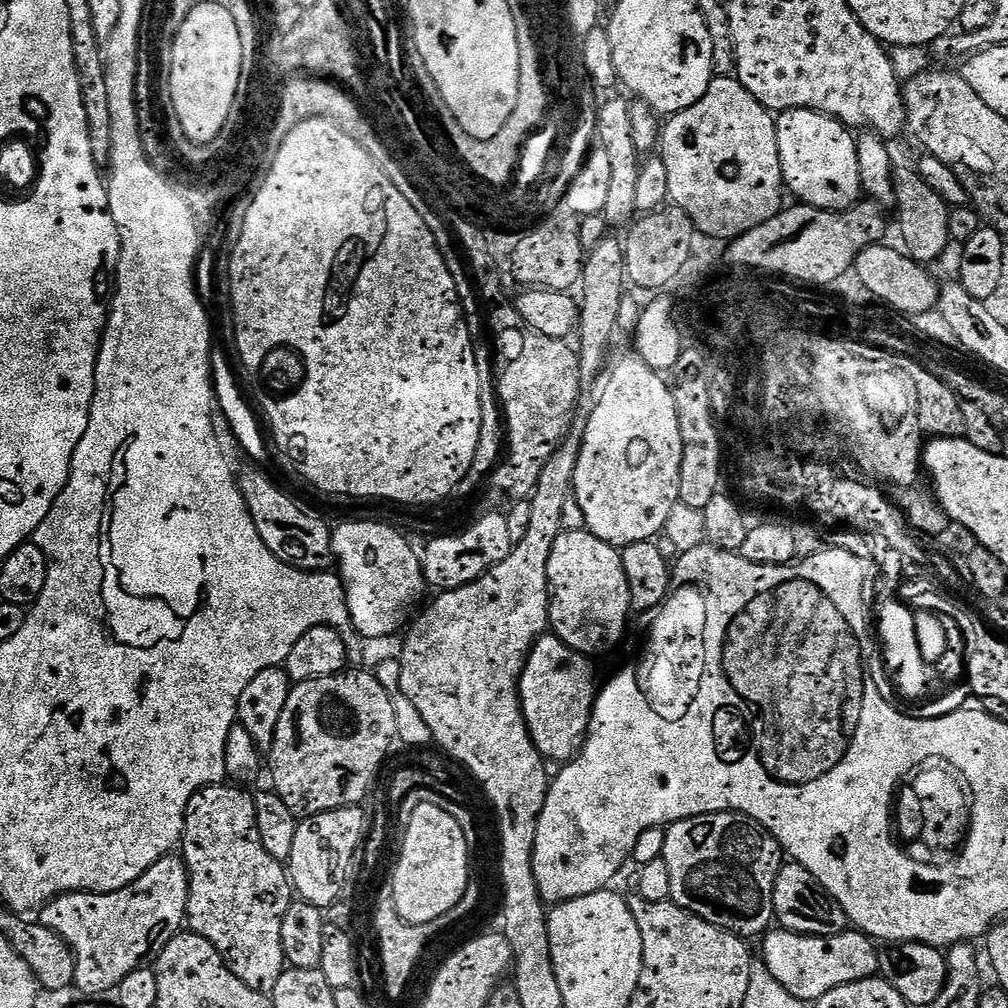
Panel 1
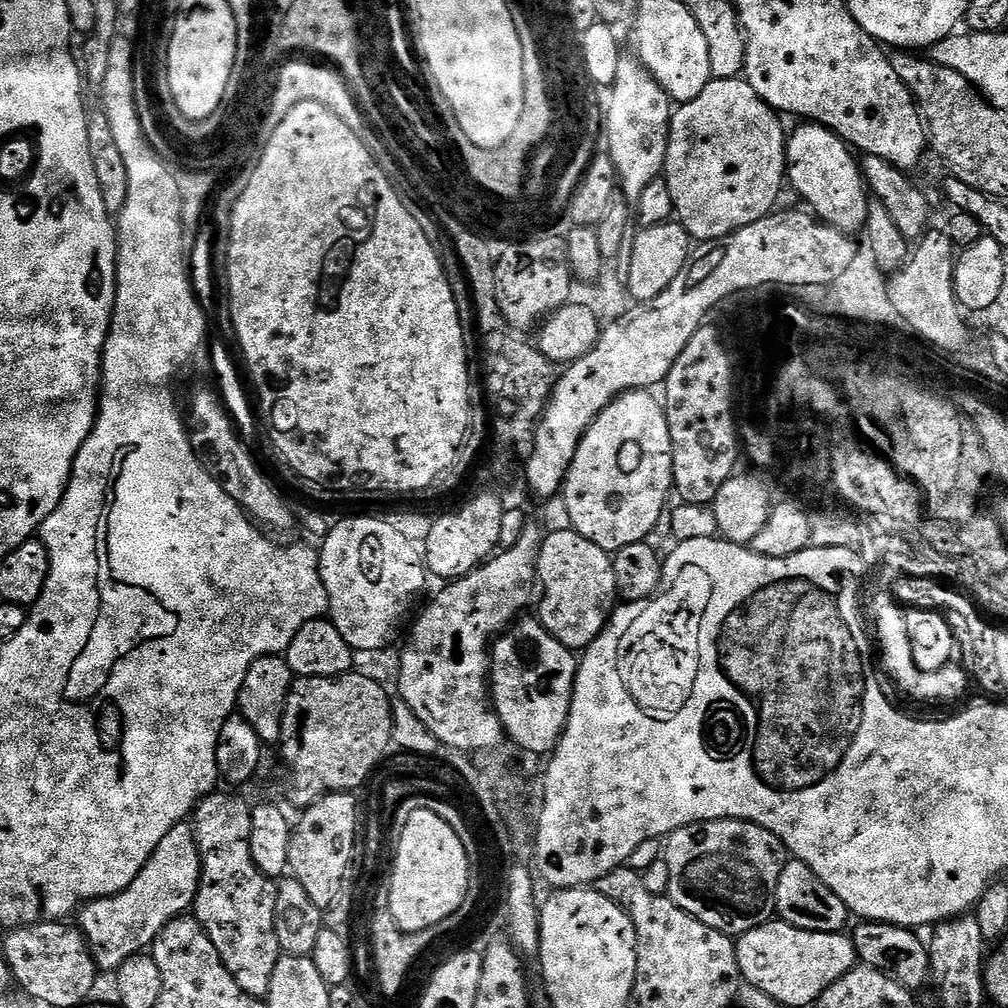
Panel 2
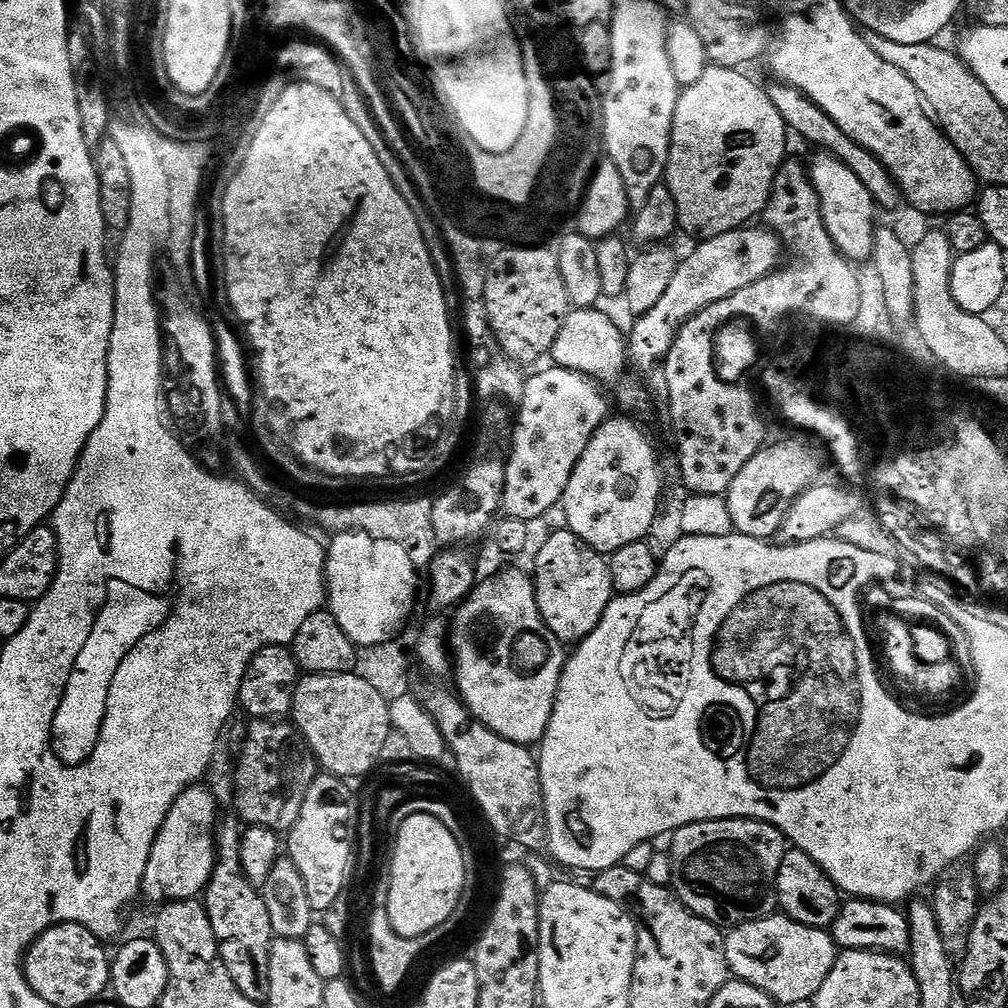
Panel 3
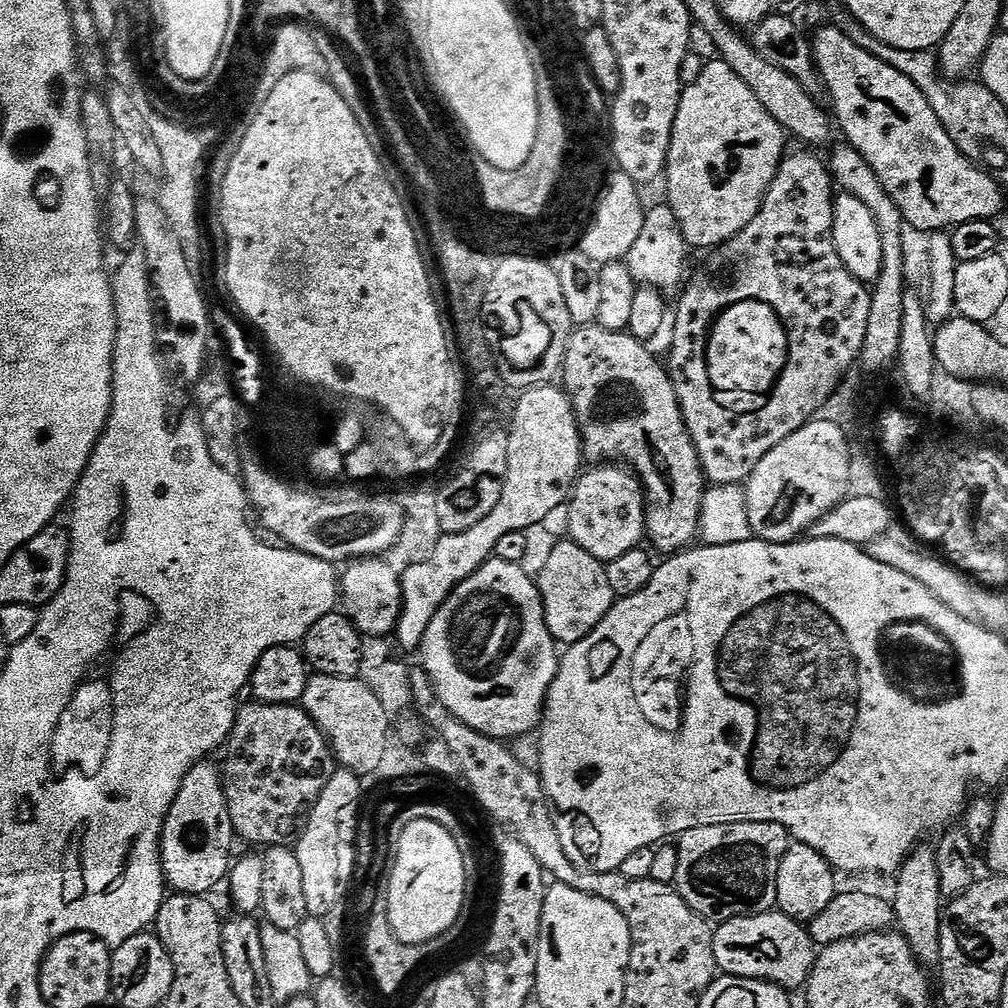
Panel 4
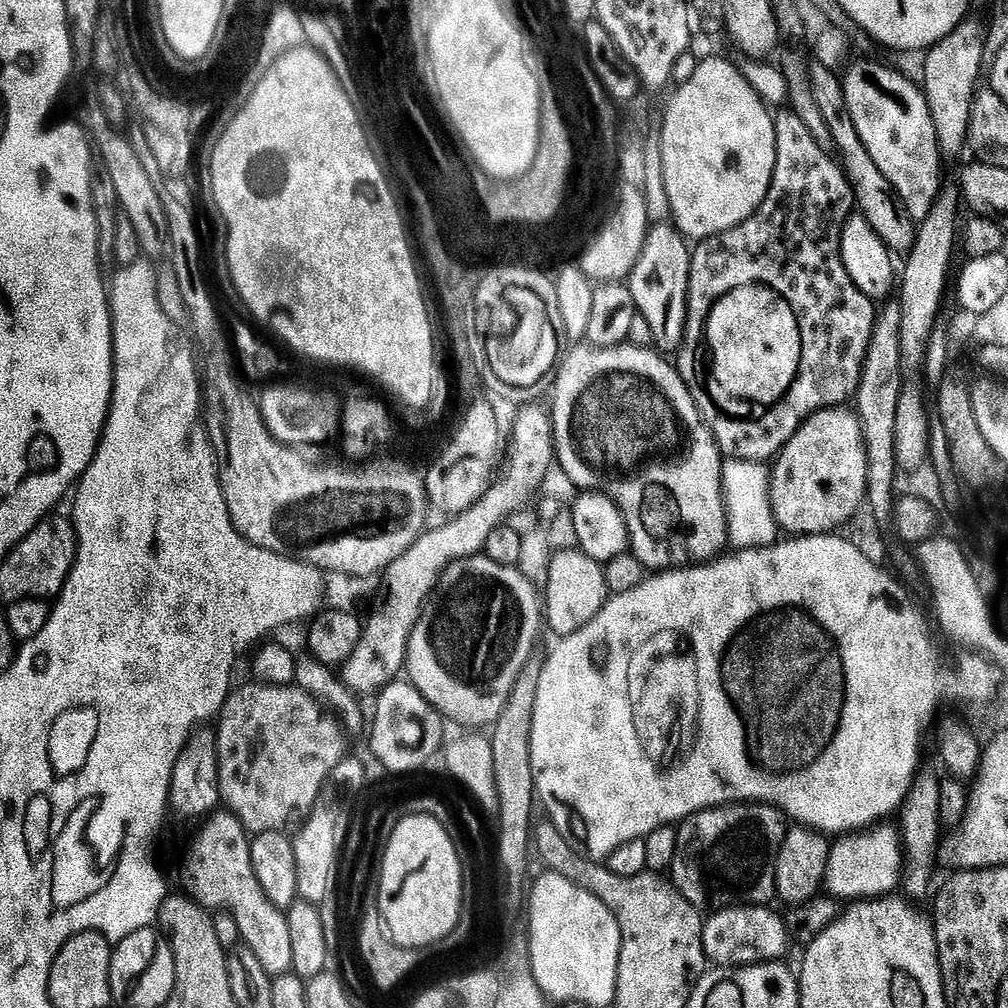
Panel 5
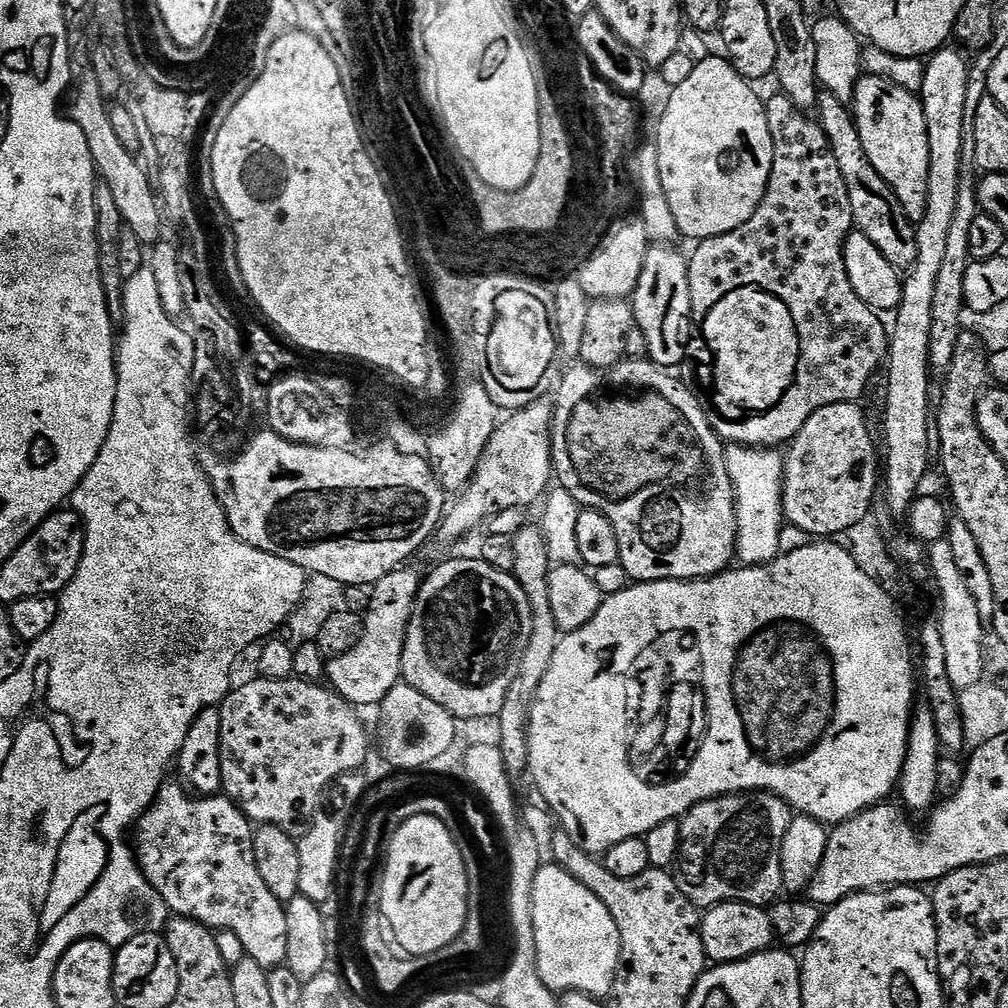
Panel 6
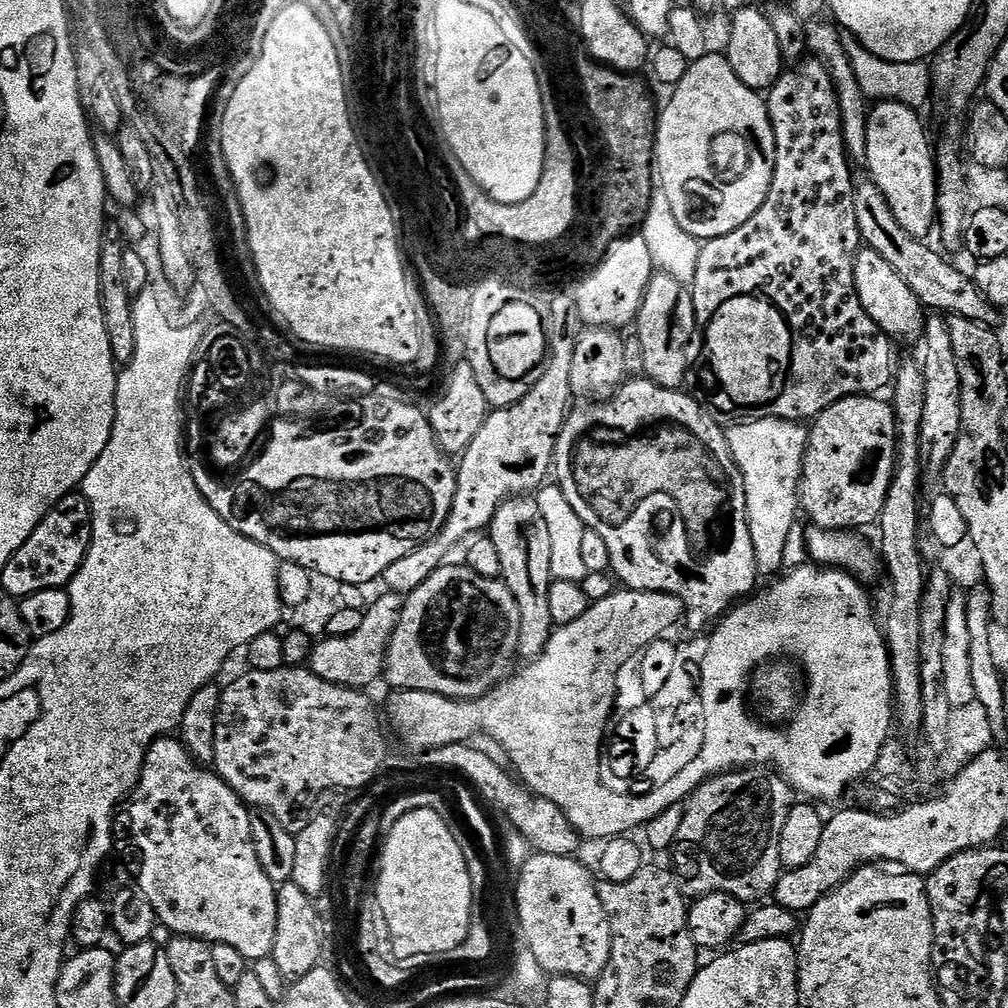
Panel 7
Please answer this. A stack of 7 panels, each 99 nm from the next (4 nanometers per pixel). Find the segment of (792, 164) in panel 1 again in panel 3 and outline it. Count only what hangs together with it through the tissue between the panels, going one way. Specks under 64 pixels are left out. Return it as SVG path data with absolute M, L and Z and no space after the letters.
M820 154L817 157L817 160L810 164L810 175L814 190L820 199L826 230L834 246L850 262L871 261L878 227L876 199L872 197L870 190L866 190L866 186L862 186L862 178L858 178L858 174L850 170L850 166L846 166L838 158L827 154Z

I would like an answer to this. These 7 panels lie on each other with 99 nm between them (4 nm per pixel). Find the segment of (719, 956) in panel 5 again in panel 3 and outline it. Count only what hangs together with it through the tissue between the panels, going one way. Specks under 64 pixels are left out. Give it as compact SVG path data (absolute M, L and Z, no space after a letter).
M783 914L731 929L724 937L724 949L729 973L737 981L762 990L780 1006L809 1003L815 998L838 955L831 931L802 926Z

